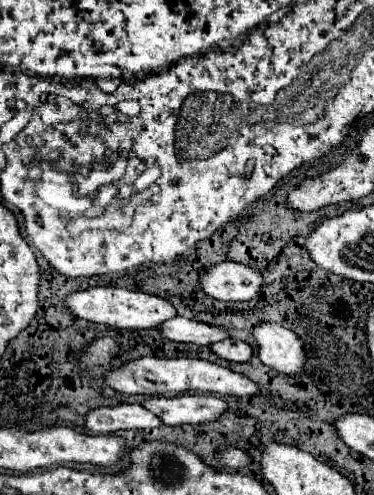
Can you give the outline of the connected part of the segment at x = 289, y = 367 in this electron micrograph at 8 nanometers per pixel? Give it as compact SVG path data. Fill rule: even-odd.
M260 322L252 334L258 342L262 364L284 374L296 374L304 368L304 344L292 330L274 322Z

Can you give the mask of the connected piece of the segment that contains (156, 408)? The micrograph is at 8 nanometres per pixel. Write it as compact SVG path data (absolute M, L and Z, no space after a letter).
M182 394L182 396L152 396L142 402L146 410L156 414L166 426L204 424L226 412L226 402L212 394Z

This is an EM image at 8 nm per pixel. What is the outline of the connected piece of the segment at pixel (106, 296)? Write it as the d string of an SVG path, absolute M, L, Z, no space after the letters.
M98 286L98 288L74 292L74 294L66 296L62 304L76 318L96 322L96 324L104 324L104 326L112 326L112 328L126 328L126 330L154 328L156 324L162 324L164 320L176 316L174 306L164 298L150 296L146 292L130 292L126 288L112 288L112 286L108 286L108 288Z

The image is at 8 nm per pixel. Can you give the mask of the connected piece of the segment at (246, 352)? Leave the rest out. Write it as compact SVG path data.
M226 338L226 340L212 344L210 350L218 358L224 358L224 360L230 360L230 362L248 362L250 356L252 356L252 348L246 342L232 340L232 338Z

